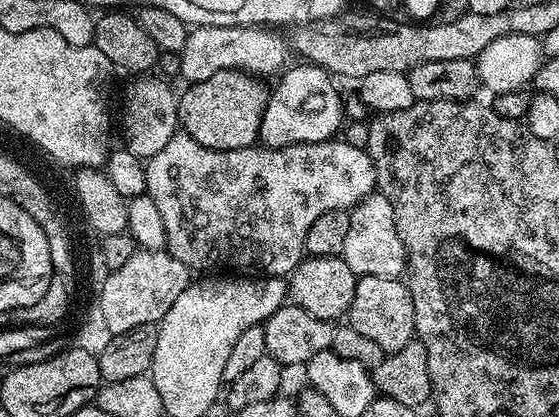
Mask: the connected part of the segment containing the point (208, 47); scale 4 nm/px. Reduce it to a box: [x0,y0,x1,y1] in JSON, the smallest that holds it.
[181,25,291,84]

